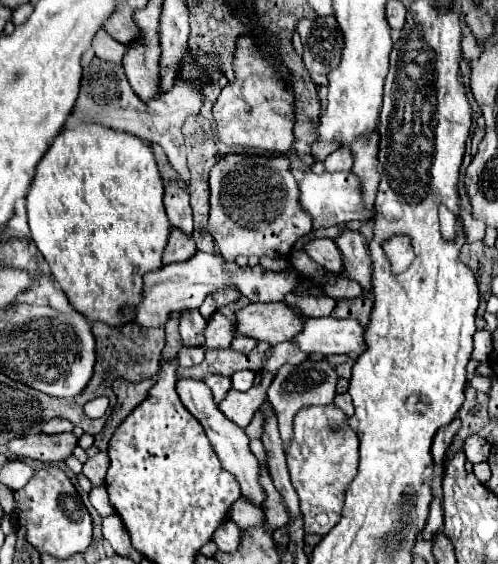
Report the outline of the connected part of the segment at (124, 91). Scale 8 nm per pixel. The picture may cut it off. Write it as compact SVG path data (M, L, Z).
M93 59L89 67L83 69L81 79L81 93L75 103L75 119L77 121L99 121L107 127L113 127L117 131L125 131L137 137L143 137L143 141L159 143L171 167L181 175L181 181L189 183L189 169L185 163L185 145L183 145L183 133L181 127L189 115L197 115L201 109L201 93L193 83L175 83L171 91L163 93L159 99L153 99L149 103L143 103L137 99L137 95L131 91L123 67L105 63L101 59Z

